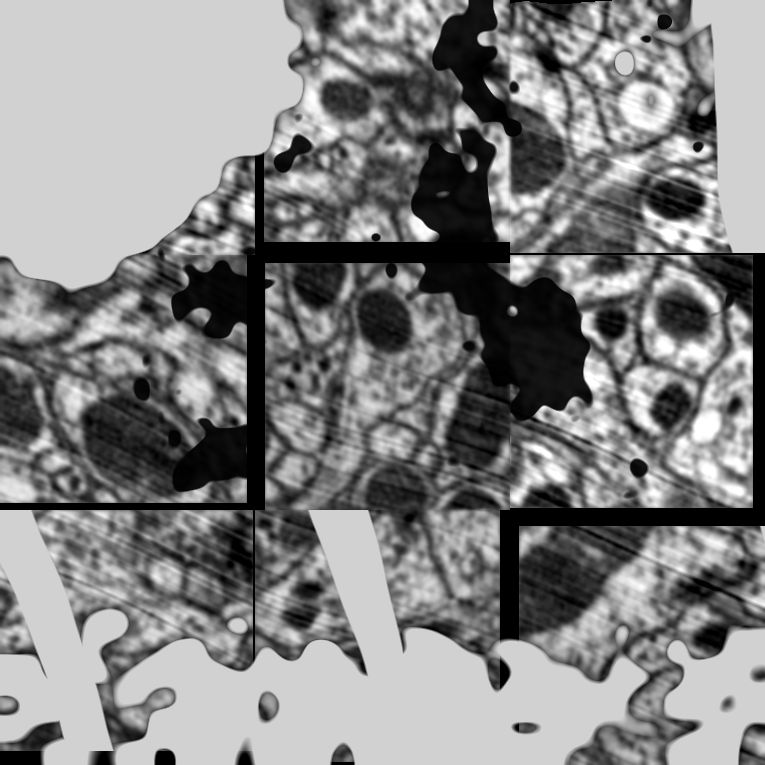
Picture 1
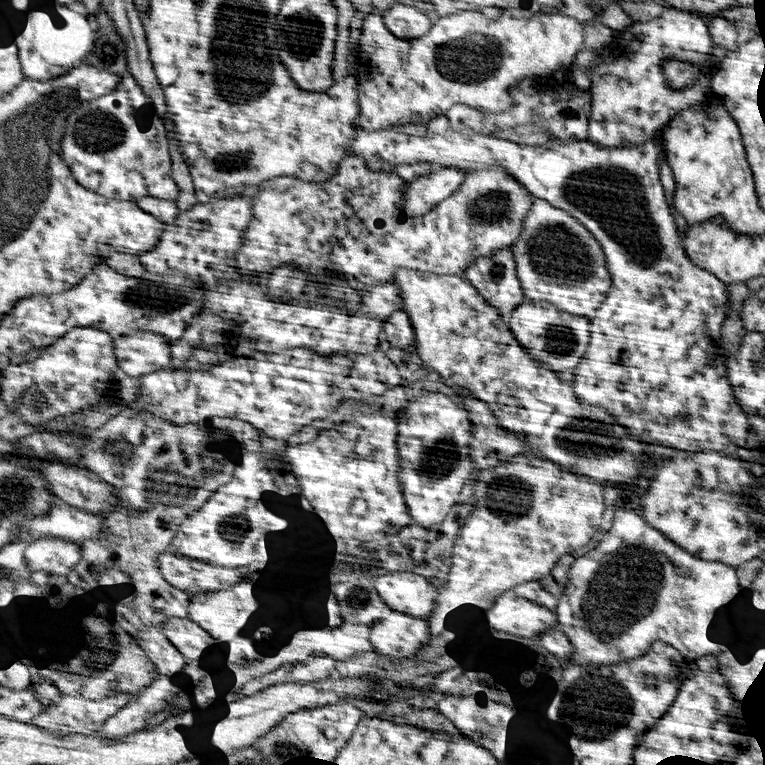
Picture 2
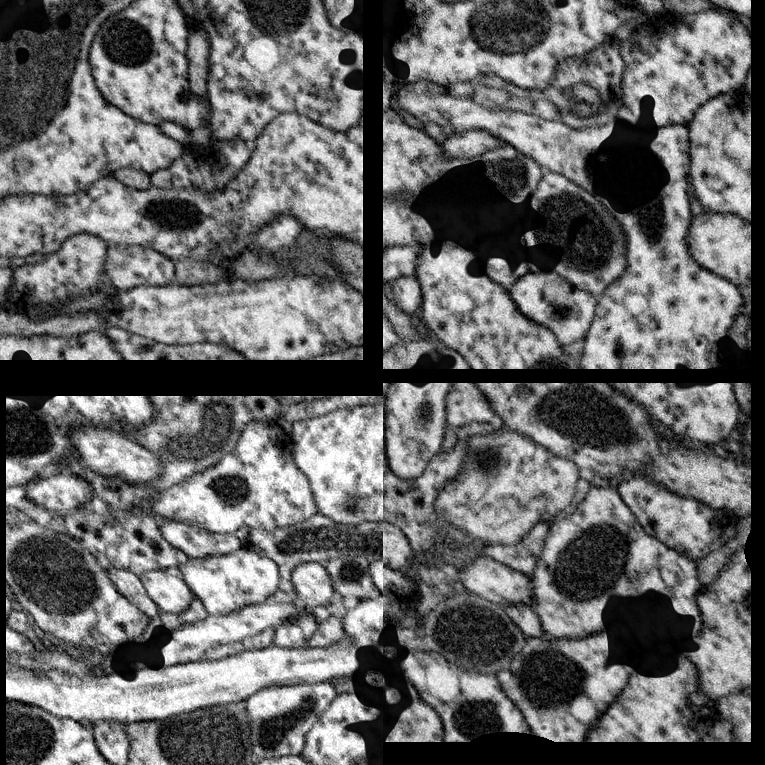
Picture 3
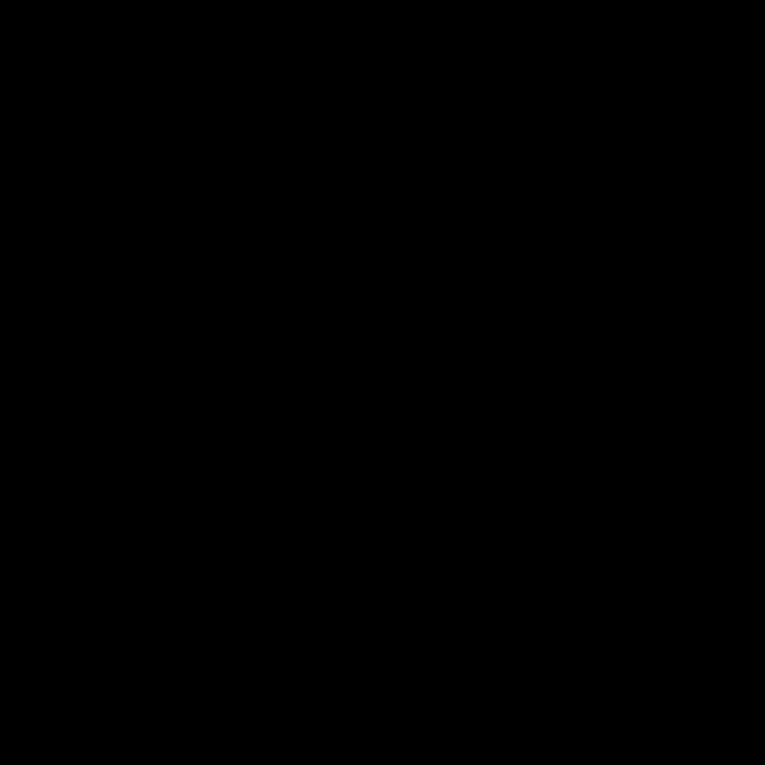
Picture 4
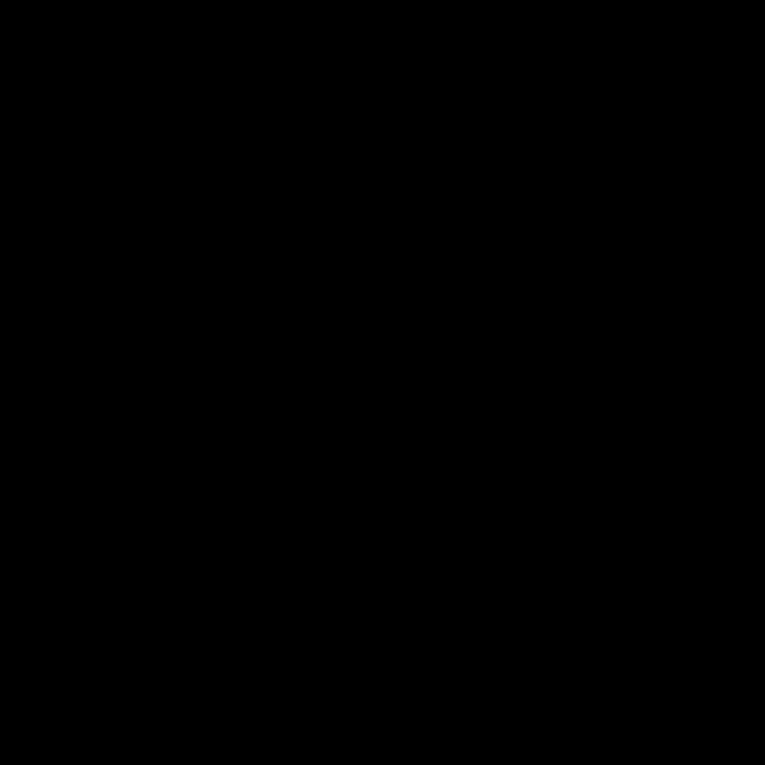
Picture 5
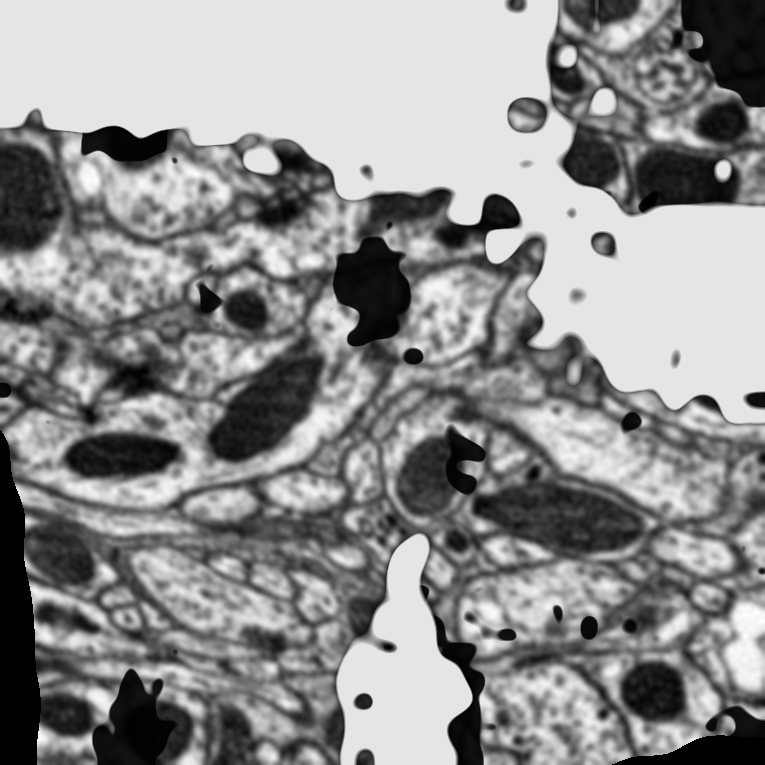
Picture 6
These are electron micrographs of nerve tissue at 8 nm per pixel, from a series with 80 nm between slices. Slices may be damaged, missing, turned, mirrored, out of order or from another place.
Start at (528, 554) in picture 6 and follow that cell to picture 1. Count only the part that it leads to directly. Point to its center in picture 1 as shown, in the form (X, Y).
(305, 432)

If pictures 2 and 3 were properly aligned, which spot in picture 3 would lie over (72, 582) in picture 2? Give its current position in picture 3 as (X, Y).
(65, 523)

